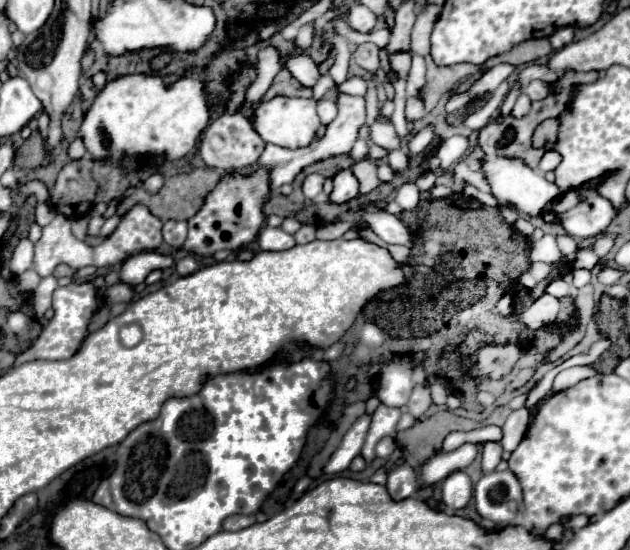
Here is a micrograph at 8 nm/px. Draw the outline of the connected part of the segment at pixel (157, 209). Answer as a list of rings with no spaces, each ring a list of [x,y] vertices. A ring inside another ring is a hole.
[[[202,167],[202,169],[194,169],[190,173],[178,173],[166,179],[164,187],[158,193],[148,193],[146,189],[134,189],[130,197],[126,197],[120,207],[118,207],[118,215],[124,215],[128,209],[132,209],[136,203],[144,203],[156,217],[162,217],[162,221],[168,219],[190,219],[194,213],[198,213],[198,209],[204,203],[204,197],[216,187],[216,183],[220,181],[220,171],[214,167]]]

